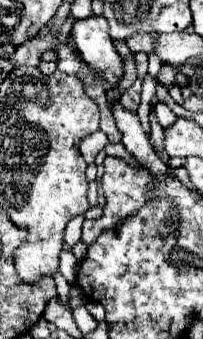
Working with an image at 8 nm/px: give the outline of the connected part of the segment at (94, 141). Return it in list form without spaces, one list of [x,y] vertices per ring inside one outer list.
[[[97,130],[97,132],[93,132],[91,136],[87,136],[87,138],[81,140],[79,152],[81,152],[81,156],[85,158],[87,164],[93,164],[95,156],[105,148],[105,144],[107,144],[107,136],[105,136],[101,130]]]

